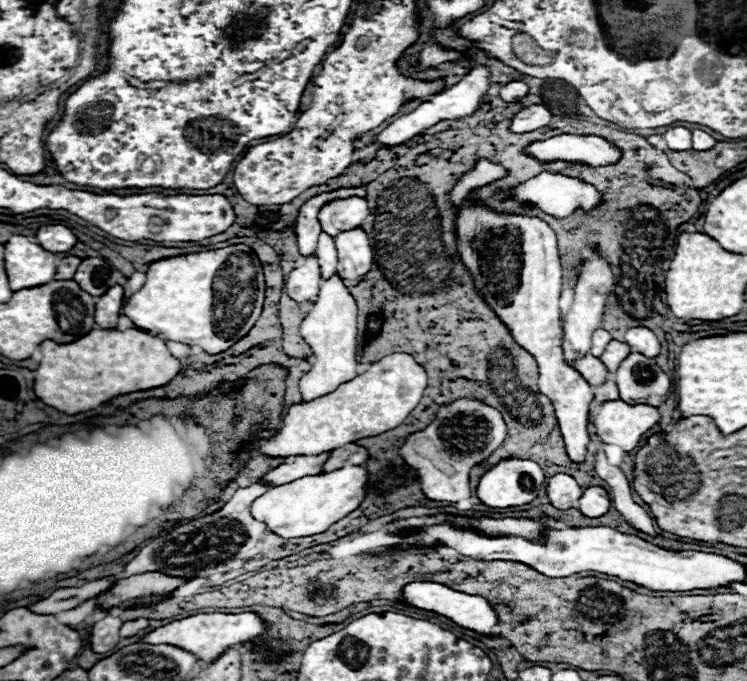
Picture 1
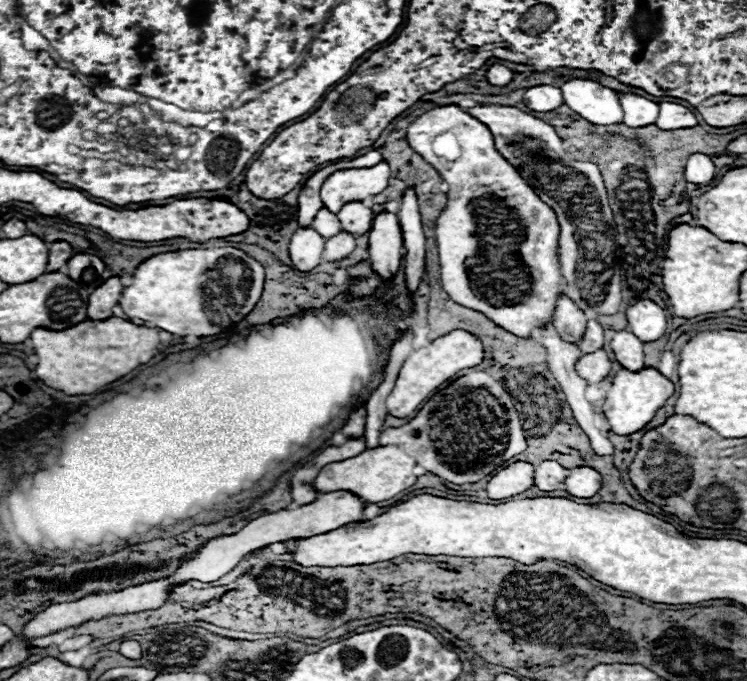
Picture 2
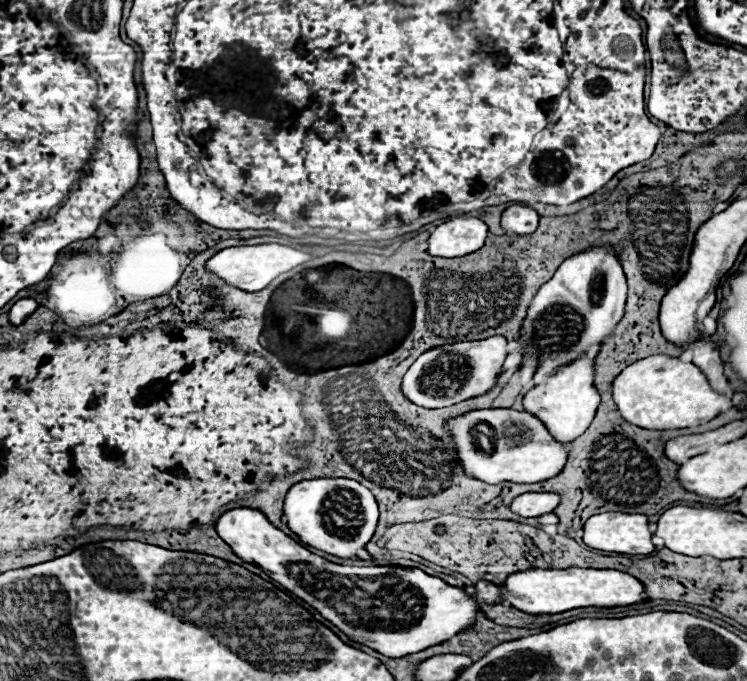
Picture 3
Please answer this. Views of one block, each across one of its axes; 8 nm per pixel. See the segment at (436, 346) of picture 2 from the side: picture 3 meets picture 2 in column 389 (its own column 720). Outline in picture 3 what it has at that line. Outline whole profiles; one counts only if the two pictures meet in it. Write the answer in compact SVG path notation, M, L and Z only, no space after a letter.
M648 356L642 358L614 378L612 400L628 424L636 424L646 430L680 430L700 426L714 420L722 410L730 406L730 396L716 394L704 374L692 364L672 356Z

